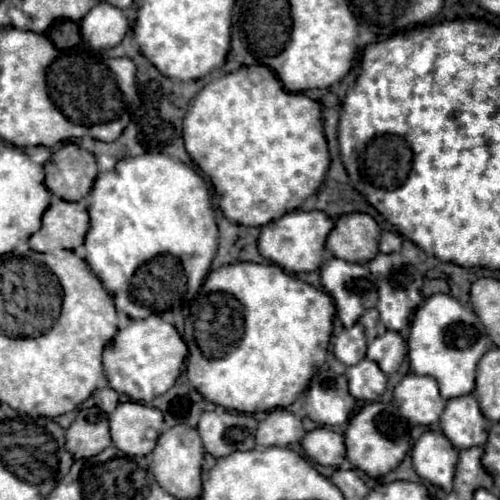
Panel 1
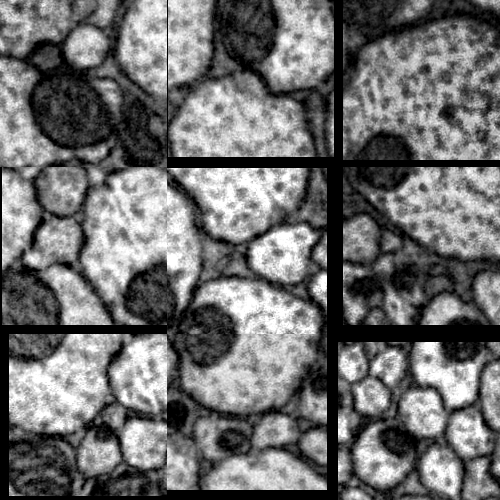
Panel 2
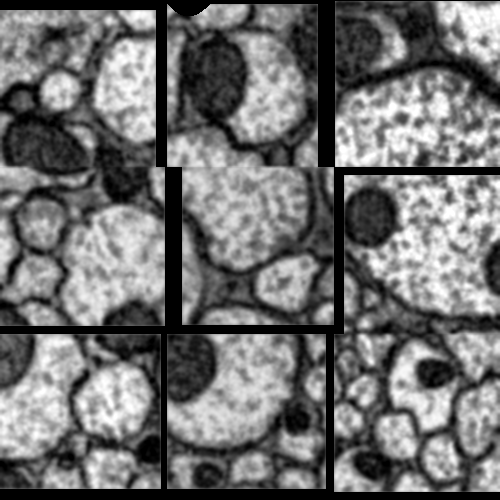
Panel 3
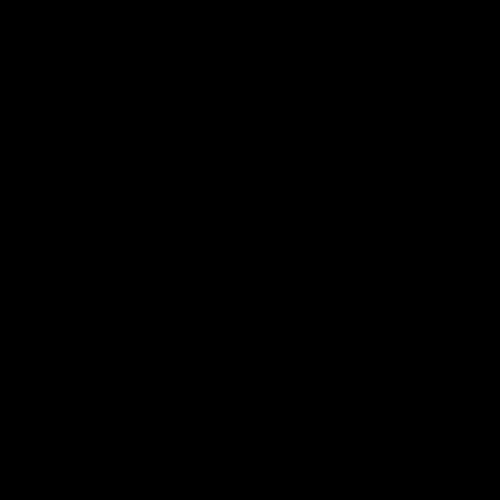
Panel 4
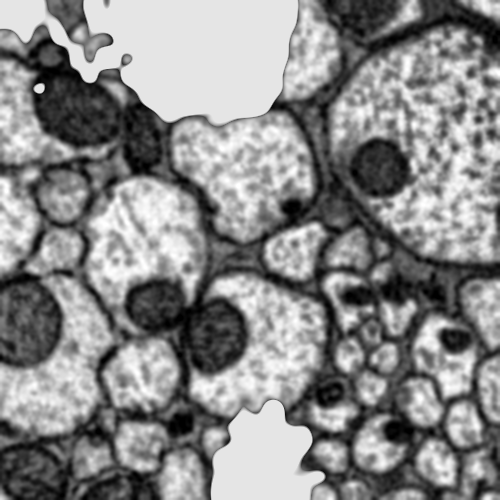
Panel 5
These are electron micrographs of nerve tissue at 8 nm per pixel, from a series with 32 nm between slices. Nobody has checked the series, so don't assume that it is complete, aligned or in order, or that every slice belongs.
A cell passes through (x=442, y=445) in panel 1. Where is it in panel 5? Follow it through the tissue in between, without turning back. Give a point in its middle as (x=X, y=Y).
(x=436, y=461)

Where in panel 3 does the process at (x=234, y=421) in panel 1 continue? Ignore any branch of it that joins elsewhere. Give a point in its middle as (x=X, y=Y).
(x=192, y=473)

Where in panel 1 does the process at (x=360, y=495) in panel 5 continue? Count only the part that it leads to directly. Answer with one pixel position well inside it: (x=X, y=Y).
(x=353, y=488)

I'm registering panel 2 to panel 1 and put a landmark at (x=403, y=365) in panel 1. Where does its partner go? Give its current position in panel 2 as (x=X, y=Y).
(x=405, y=380)

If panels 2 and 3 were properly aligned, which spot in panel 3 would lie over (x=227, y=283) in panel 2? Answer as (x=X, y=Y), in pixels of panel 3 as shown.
(x=229, y=311)

